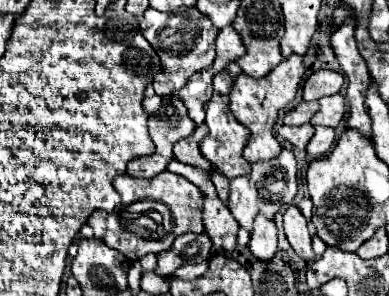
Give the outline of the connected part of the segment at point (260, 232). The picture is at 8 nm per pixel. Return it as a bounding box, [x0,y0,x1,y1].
[249,216,277,262]

